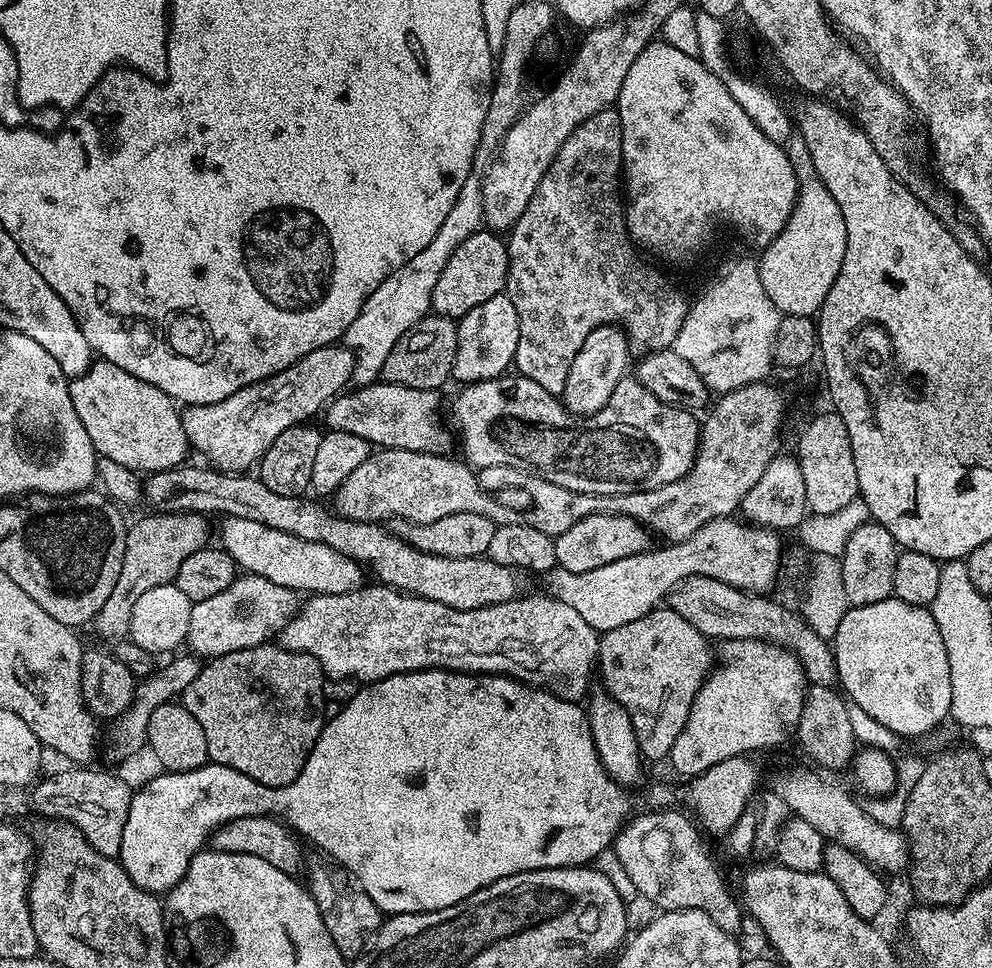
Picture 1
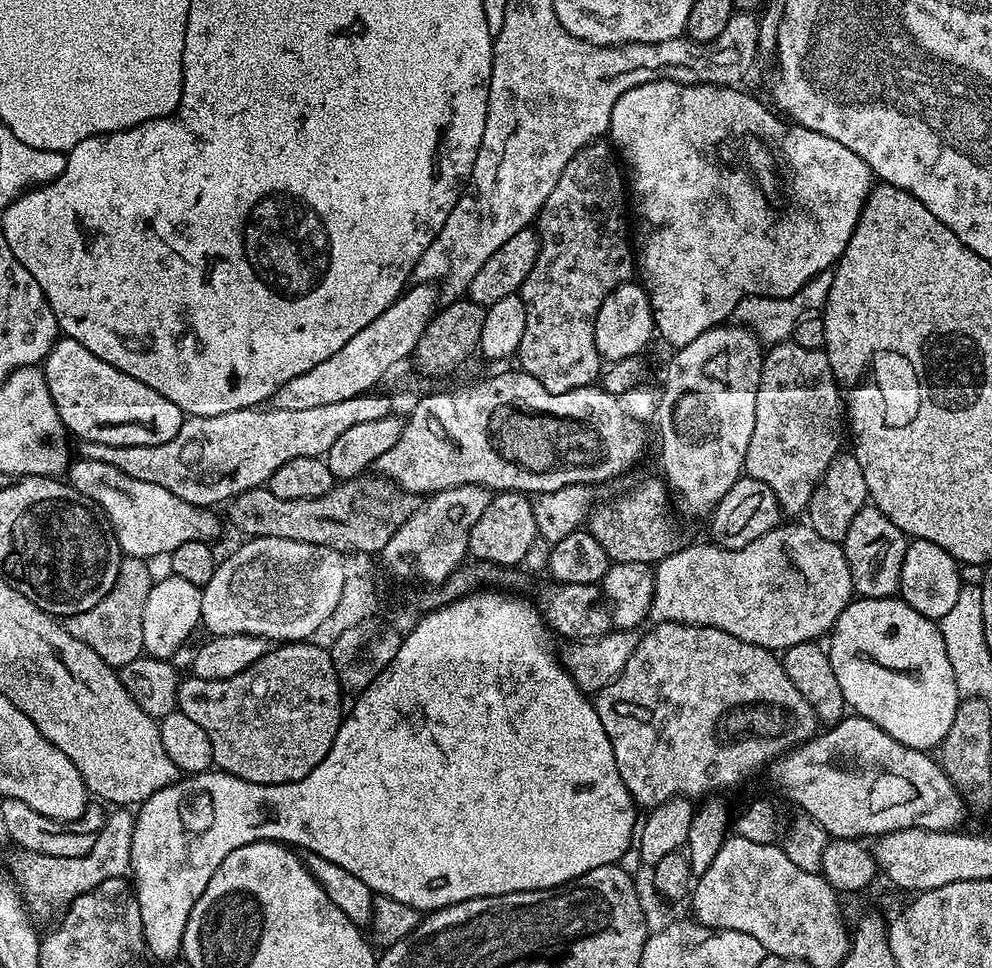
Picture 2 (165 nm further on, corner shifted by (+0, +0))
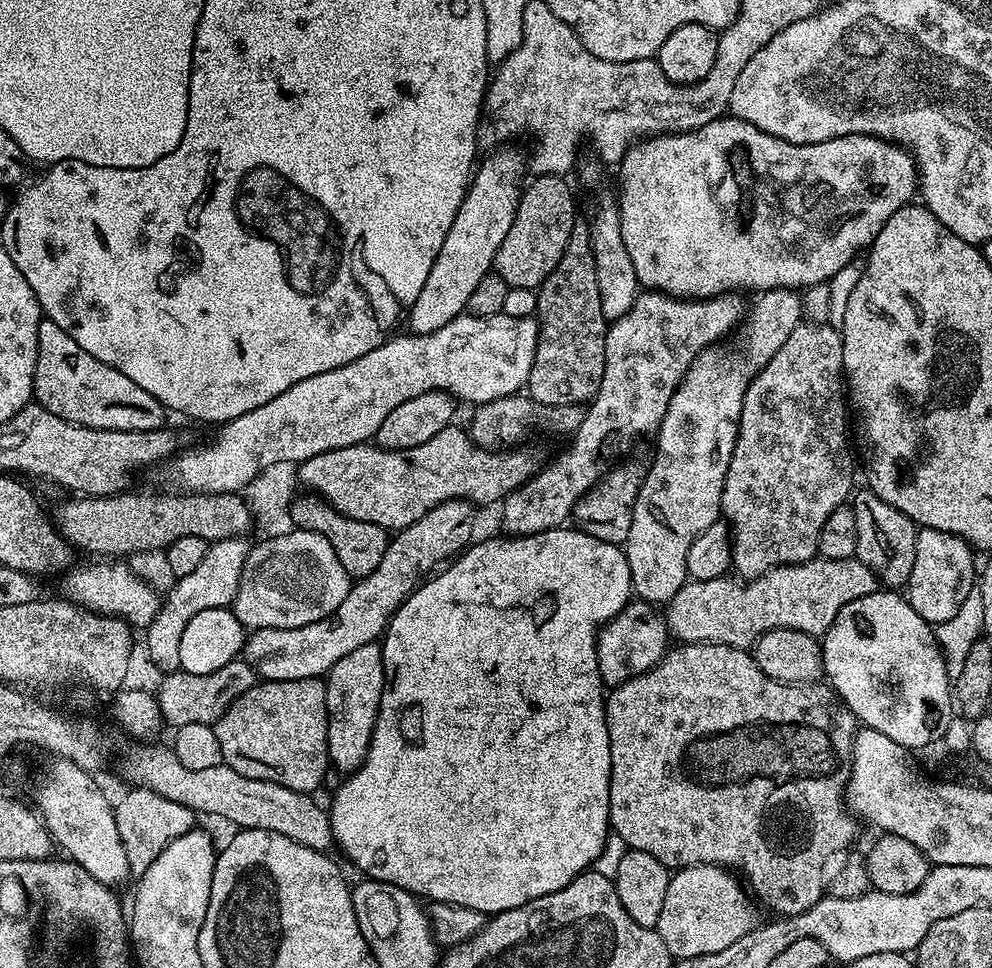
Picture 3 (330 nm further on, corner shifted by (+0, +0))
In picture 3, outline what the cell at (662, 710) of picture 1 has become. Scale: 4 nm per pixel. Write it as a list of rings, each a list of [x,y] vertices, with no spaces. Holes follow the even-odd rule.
[[[681,643],[679,646],[669,647],[661,660],[653,668],[646,670],[646,674],[638,674],[624,684],[615,685],[607,693],[604,713],[610,734],[608,822],[611,831],[620,836],[629,849],[647,852],[669,870],[689,868],[695,864],[716,864],[720,868],[735,870],[746,881],[755,899],[761,905],[764,903],[770,911],[776,912],[772,914],[780,918],[797,916],[810,910],[825,895],[826,869],[830,864],[828,859],[836,855],[839,857],[855,845],[852,843],[856,840],[857,821],[846,807],[846,789],[852,773],[852,751],[858,731],[856,717],[827,683],[785,684],[783,680],[775,680],[766,675],[756,665],[751,651],[731,648],[725,644]]]

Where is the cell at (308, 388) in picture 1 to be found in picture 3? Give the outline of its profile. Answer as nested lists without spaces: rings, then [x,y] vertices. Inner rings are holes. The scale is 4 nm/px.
[[[512,146],[501,148],[504,148],[501,152],[479,161],[469,183],[468,193],[464,196],[462,206],[458,206],[454,223],[450,225],[450,234],[446,234],[446,242],[442,242],[442,250],[438,250],[430,278],[426,278],[422,294],[418,294],[412,303],[407,320],[412,327],[409,329],[417,336],[434,334],[434,330],[446,326],[446,322],[465,315],[470,294],[474,294],[482,278],[493,271],[498,246],[502,246],[502,238],[506,238],[514,222],[516,207],[520,205],[520,179],[524,176],[524,168],[526,172],[525,153],[523,156],[515,152]]]

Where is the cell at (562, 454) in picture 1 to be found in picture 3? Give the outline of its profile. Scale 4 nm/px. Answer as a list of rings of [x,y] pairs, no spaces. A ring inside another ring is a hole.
[[[456,427],[443,428],[430,442],[410,450],[387,452],[365,442],[314,454],[299,465],[299,483],[350,518],[399,530],[447,500],[467,500],[476,506],[503,501],[536,475],[538,463],[530,453],[474,446],[469,433]]]

